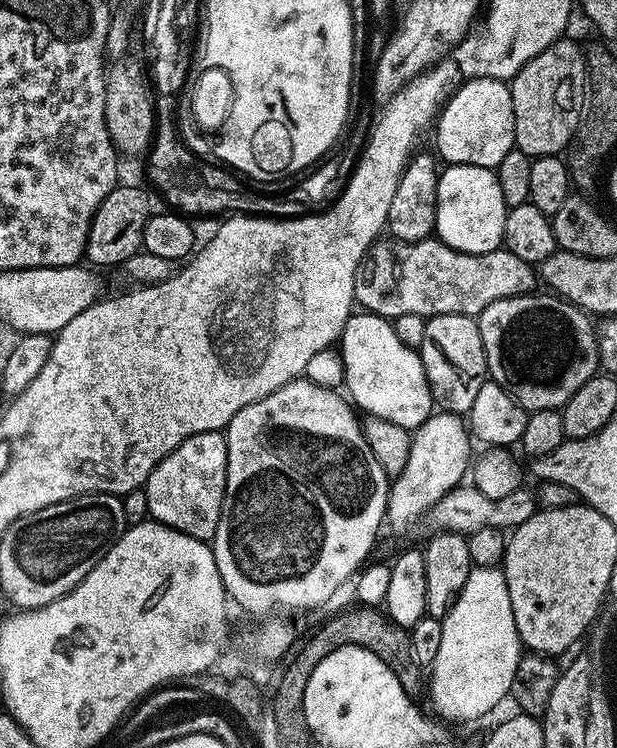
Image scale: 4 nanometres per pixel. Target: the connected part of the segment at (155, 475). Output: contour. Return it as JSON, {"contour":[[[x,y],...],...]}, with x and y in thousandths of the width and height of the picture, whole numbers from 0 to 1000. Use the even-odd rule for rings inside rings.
{"contour":[[[361,576],[329,578],[301,586],[301,591],[263,612],[243,634],[237,648],[241,691],[305,717],[342,723],[360,687],[368,622],[370,586]]]}

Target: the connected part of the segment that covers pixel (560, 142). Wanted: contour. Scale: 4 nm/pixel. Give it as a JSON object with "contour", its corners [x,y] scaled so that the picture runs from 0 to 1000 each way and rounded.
{"contour":[[[909,51],[853,83],[827,108],[835,197],[859,210],[898,209],[925,194],[950,139],[950,92],[942,60]]]}

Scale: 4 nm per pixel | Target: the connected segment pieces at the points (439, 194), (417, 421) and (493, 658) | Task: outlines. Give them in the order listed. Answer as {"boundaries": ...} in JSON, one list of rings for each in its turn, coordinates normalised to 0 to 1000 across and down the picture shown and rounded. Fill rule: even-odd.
{"boundaries":[[[[729,219],[713,230],[707,255],[707,307],[710,320],[737,337],[784,341],[817,324],[823,271],[814,265],[802,229],[781,222]]],[[[585,416],[564,424],[558,445],[548,456],[551,477],[558,480],[556,517],[564,519],[569,539],[585,552],[626,559],[671,575],[703,549],[700,523],[687,499],[679,469],[652,463],[639,447],[635,428]],[[582,420],[585,422],[582,422]]],[[[804,757],[767,758],[733,811],[716,825],[716,860],[710,864],[710,880],[703,880],[697,894],[699,940],[707,940],[708,949],[733,963],[776,964],[788,949],[828,926],[833,896],[840,896],[844,876],[843,849],[833,837],[833,810],[827,810],[827,789],[815,763]]]]}

